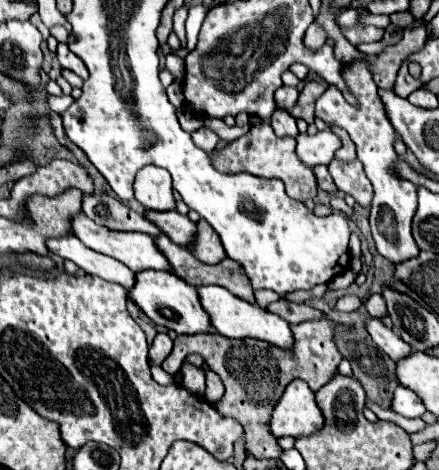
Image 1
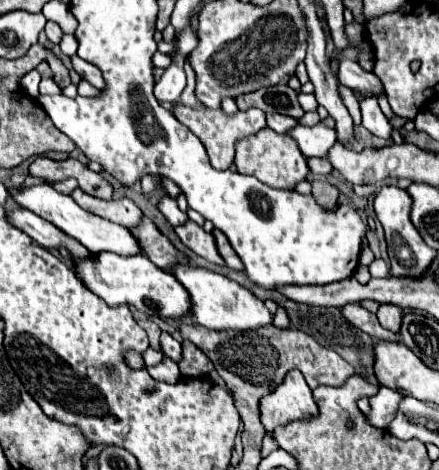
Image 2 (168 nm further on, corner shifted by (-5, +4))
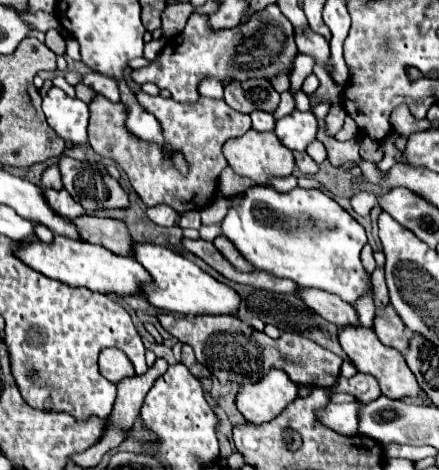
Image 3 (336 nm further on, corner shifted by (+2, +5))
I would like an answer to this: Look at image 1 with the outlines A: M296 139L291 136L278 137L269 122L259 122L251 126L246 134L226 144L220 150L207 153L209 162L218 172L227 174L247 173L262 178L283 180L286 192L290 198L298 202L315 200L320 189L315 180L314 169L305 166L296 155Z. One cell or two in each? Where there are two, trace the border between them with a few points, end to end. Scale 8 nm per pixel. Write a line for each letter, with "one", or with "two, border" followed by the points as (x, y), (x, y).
A: one

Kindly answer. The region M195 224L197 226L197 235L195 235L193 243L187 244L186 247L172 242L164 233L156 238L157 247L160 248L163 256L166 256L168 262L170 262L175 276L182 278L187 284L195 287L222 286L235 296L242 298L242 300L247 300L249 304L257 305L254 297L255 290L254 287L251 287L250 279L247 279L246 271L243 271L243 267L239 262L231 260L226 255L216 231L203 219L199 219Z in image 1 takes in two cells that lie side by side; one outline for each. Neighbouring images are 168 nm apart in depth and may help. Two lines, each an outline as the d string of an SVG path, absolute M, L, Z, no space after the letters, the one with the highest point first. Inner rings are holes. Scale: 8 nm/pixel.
M199 219L195 224L197 235L195 235L193 243L186 246L188 253L196 257L197 260L205 262L205 264L218 264L227 256L219 236L210 224L207 224L206 220Z
M164 233L156 238L156 245L163 252L163 256L166 256L168 262L170 262L175 276L182 278L187 284L195 287L207 285L222 286L235 296L242 298L242 300L247 300L249 304L257 305L256 298L254 297L255 290L254 287L251 287L250 279L247 279L246 271L243 271L243 267L239 262L231 260L228 255L218 262L218 264L205 264L205 262L197 260L196 257L188 253L186 247L172 242Z

